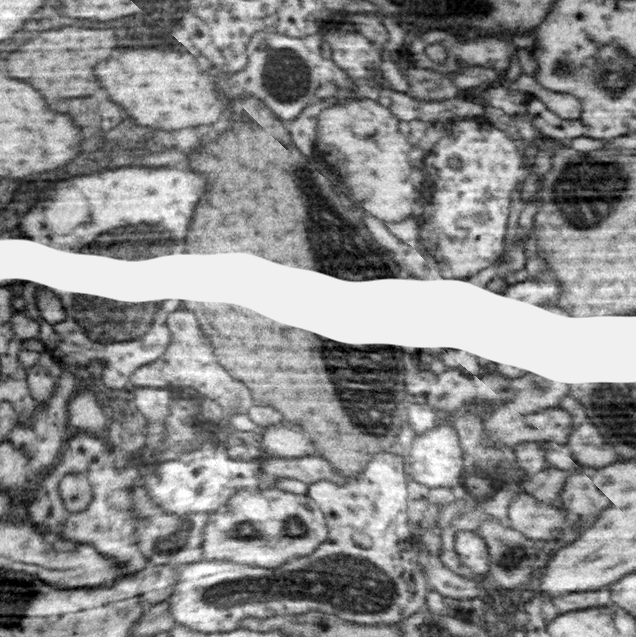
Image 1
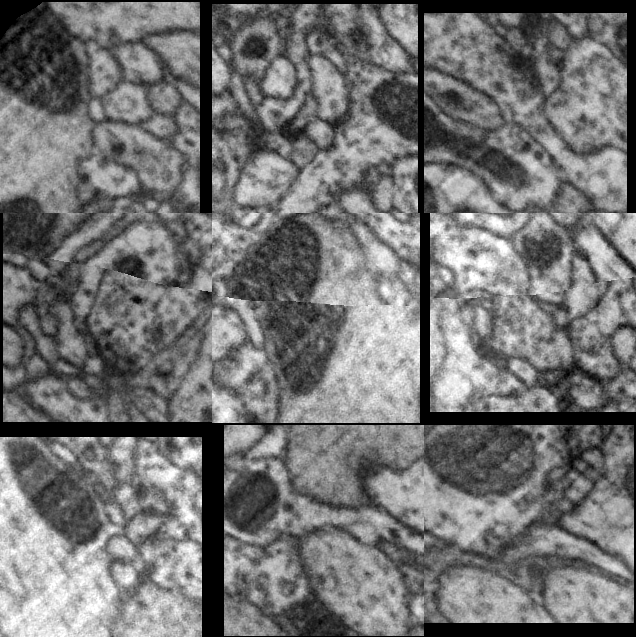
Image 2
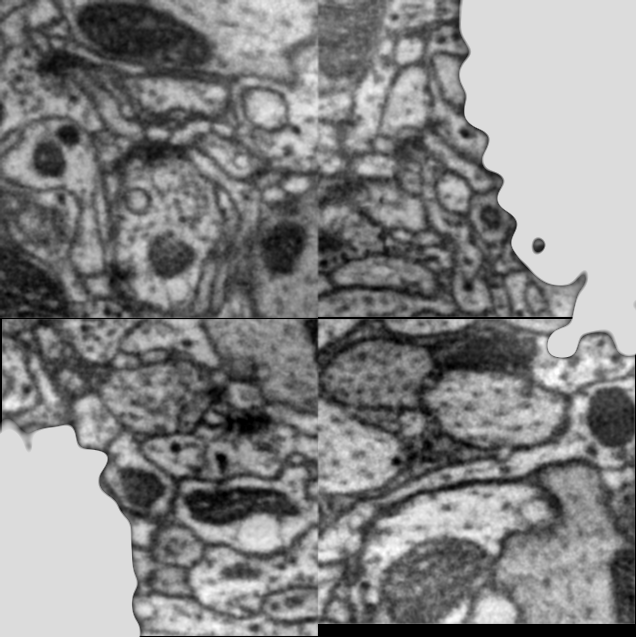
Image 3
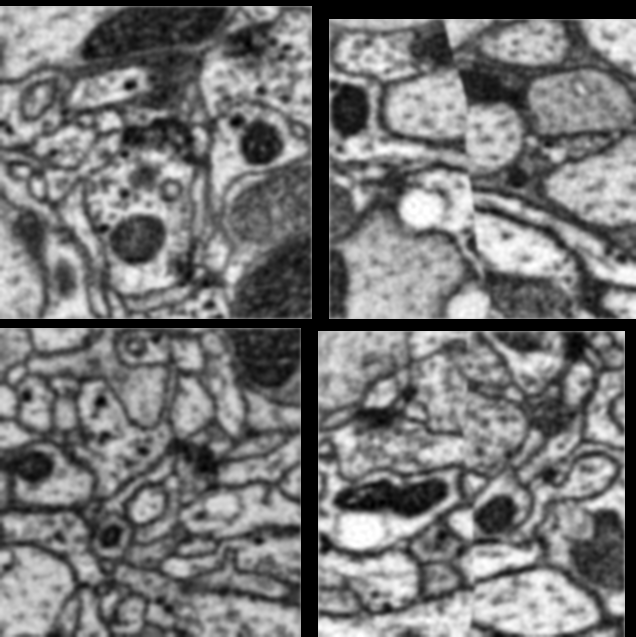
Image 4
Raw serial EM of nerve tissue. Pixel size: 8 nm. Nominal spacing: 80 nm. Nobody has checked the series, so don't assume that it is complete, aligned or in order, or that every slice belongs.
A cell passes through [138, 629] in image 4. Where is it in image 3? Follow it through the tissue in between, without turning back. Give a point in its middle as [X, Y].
[473, 295]

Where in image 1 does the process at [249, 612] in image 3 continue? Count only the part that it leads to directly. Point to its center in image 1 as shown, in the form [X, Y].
[372, 573]

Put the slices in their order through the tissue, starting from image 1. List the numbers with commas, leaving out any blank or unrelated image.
1, 2, 3, 4

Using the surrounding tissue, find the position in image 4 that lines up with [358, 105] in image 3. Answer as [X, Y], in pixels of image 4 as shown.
[245, 417]

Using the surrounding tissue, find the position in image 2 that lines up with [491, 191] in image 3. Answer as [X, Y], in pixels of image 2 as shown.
[247, 58]

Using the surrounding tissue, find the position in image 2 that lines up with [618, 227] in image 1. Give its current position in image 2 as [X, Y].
[3, 186]

